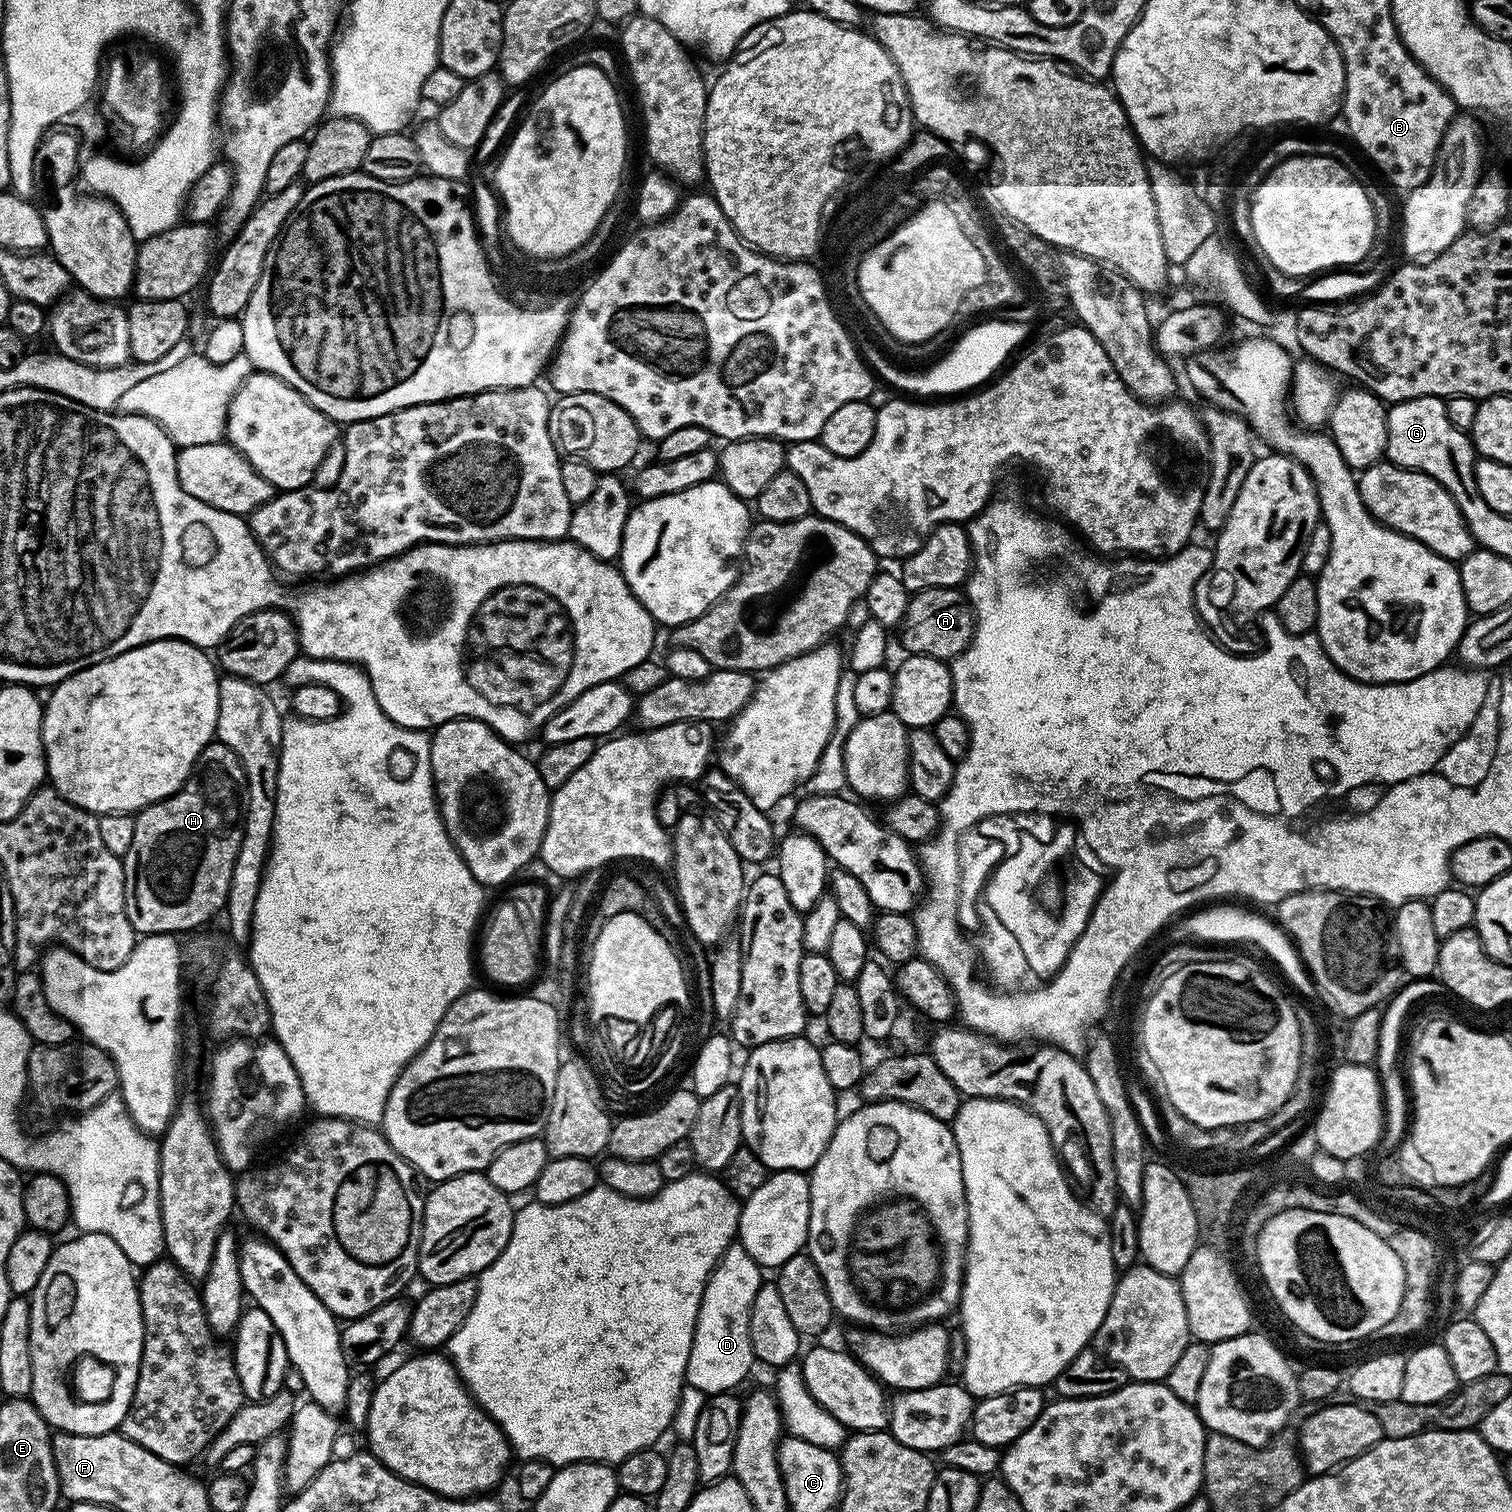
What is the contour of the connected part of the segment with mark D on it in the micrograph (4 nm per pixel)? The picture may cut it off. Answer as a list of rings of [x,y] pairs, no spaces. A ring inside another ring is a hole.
[[[734,1242],[722,1254],[706,1282],[684,1375],[687,1387],[702,1390],[705,1397],[739,1389],[739,1384],[747,1378],[748,1371],[754,1365],[750,1314],[754,1306],[754,1294],[758,1294],[762,1283],[760,1275],[762,1269],[756,1259],[740,1243]]]

